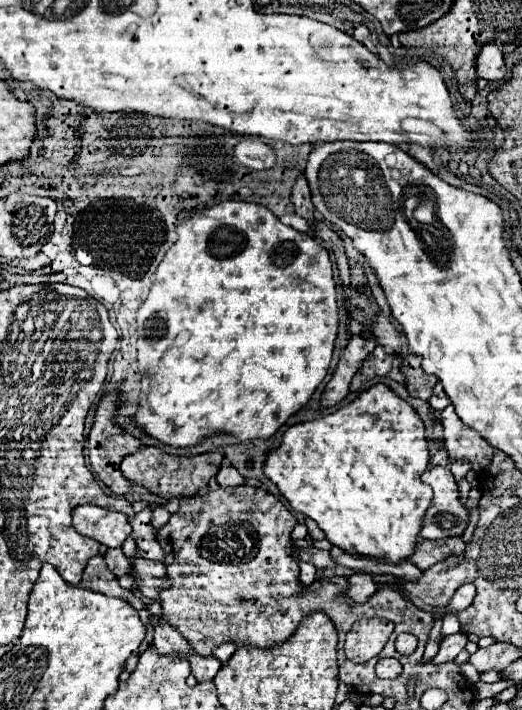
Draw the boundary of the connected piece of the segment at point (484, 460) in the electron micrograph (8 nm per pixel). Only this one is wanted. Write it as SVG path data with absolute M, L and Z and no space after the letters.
M449 405L439 413L439 419L445 427L445 449L449 453L451 461L467 461L476 472L482 472L491 465L491 459L495 455L495 447L491 447L483 437L467 427L459 415L455 413L455 407Z

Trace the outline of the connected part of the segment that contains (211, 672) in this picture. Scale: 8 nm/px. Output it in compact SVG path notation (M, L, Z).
M191 655L189 657L189 663L191 663L191 673L197 677L199 683L203 681L213 681L213 677L219 673L221 669L221 661L217 657L211 657L211 659L201 659L199 655Z

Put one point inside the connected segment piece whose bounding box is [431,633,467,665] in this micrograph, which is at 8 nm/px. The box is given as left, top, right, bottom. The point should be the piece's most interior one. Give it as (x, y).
(453, 645)

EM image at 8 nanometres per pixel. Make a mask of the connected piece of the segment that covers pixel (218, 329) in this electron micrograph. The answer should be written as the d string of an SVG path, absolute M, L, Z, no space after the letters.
M223 201L219 205L207 207L199 211L195 217L181 223L181 227L177 227L177 233L179 239L167 251L165 259L159 263L157 281L151 287L147 301L141 305L137 313L137 323L139 323L137 361L141 371L141 401L139 401L139 411L135 413L135 423L143 427L145 433L149 433L151 437L173 447L197 445L203 437L219 431L233 433L241 441L269 439L293 413L297 413L311 399L313 391L329 371L337 329L339 329L339 305L337 305L333 265L329 253L311 235L299 233L293 227L283 225L267 207L247 201Z

